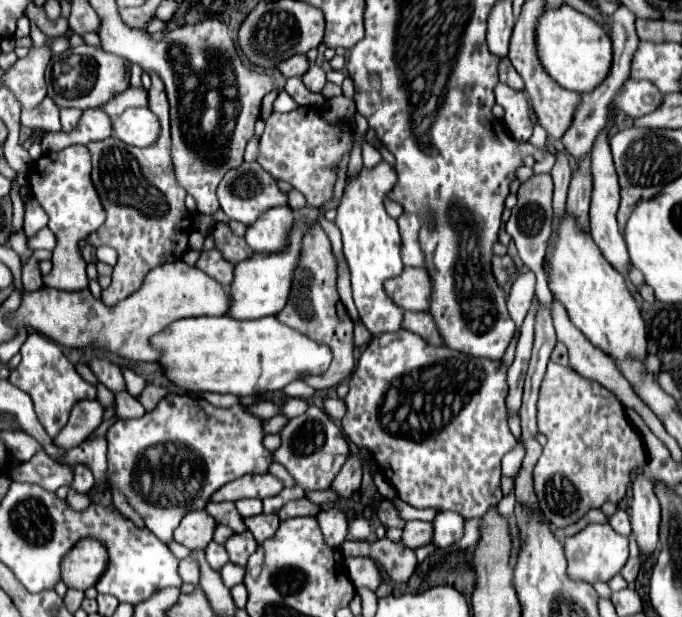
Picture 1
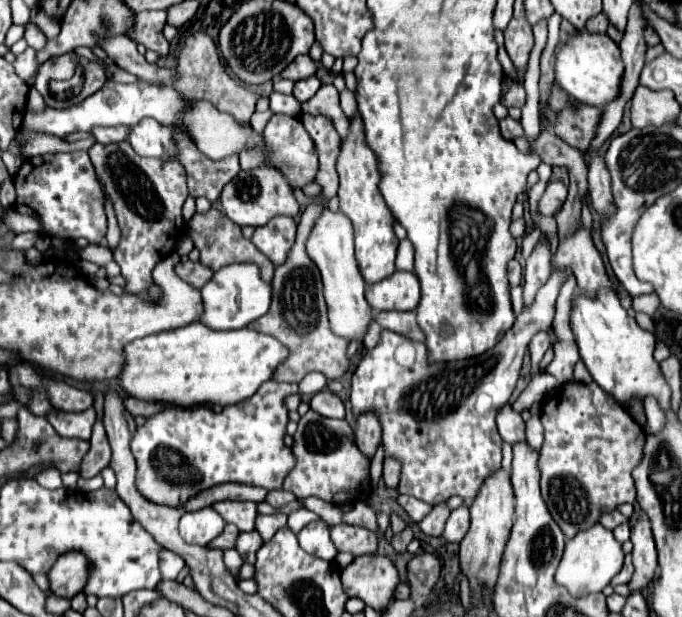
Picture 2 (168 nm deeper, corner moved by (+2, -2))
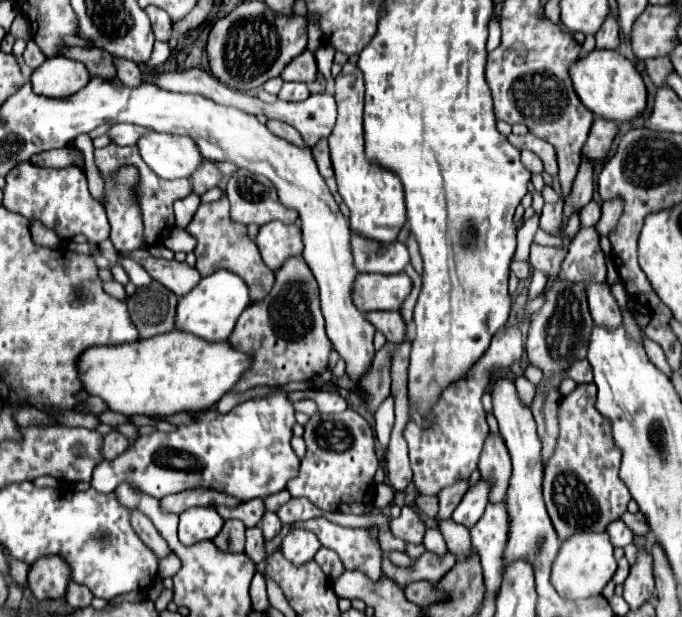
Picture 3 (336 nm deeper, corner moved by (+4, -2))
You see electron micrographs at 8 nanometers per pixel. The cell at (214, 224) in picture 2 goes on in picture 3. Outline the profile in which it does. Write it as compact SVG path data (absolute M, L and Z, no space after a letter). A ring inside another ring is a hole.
M226 196L216 202L200 204L192 222L184 230L190 236L194 236L198 242L194 248L194 254L196 254L196 270L200 272L202 278L208 274L214 274L216 270L230 270L230 272L238 274L240 278L244 278L244 282L248 284L252 304L258 300L264 300L268 296L268 292L274 286L274 272L270 268L266 268L266 264L262 262L256 242L248 238L246 226L242 222L232 222L230 204L228 204Z

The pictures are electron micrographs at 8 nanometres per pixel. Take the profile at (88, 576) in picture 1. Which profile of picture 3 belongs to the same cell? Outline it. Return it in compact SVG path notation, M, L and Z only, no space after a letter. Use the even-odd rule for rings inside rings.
M44 556L30 564L28 570L28 588L36 600L62 598L70 582L68 564L62 556Z

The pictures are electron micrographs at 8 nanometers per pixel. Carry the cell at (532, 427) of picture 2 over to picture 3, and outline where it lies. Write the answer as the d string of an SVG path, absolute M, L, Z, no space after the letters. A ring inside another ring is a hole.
M578 360L578 362L574 362L574 364L568 368L566 376L572 378L574 382L578 382L578 384L582 384L582 382L592 382L592 366L590 366L588 360Z

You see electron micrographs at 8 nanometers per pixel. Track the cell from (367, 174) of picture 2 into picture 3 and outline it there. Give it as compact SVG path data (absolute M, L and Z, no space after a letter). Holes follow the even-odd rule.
M346 62L342 72L334 78L334 98L338 104L338 122L334 126L330 142L332 166L338 180L338 192L344 204L350 208L350 228L366 238L380 242L396 240L398 232L406 222L404 210L404 188L396 174L372 166L364 152L364 130L362 130L362 108L364 108L364 80L356 64Z

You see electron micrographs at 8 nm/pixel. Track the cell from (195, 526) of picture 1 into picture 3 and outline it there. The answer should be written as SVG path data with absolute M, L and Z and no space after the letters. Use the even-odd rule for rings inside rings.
M196 506L180 514L178 524L178 538L182 544L190 546L200 540L212 540L222 530L224 520L216 512L216 508Z

